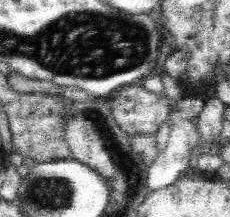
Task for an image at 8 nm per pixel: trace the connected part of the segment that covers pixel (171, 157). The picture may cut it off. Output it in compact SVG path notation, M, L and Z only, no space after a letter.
M182 97L177 102L176 110L172 111L167 116L167 145L163 151L157 154L154 163L148 167L148 174L146 178L146 189L148 192L158 190L170 186L180 178L180 172L184 172L188 168L190 159L192 158L191 150L199 143L200 135L197 128L192 123L192 118L202 112L205 101L198 98L184 98Z

